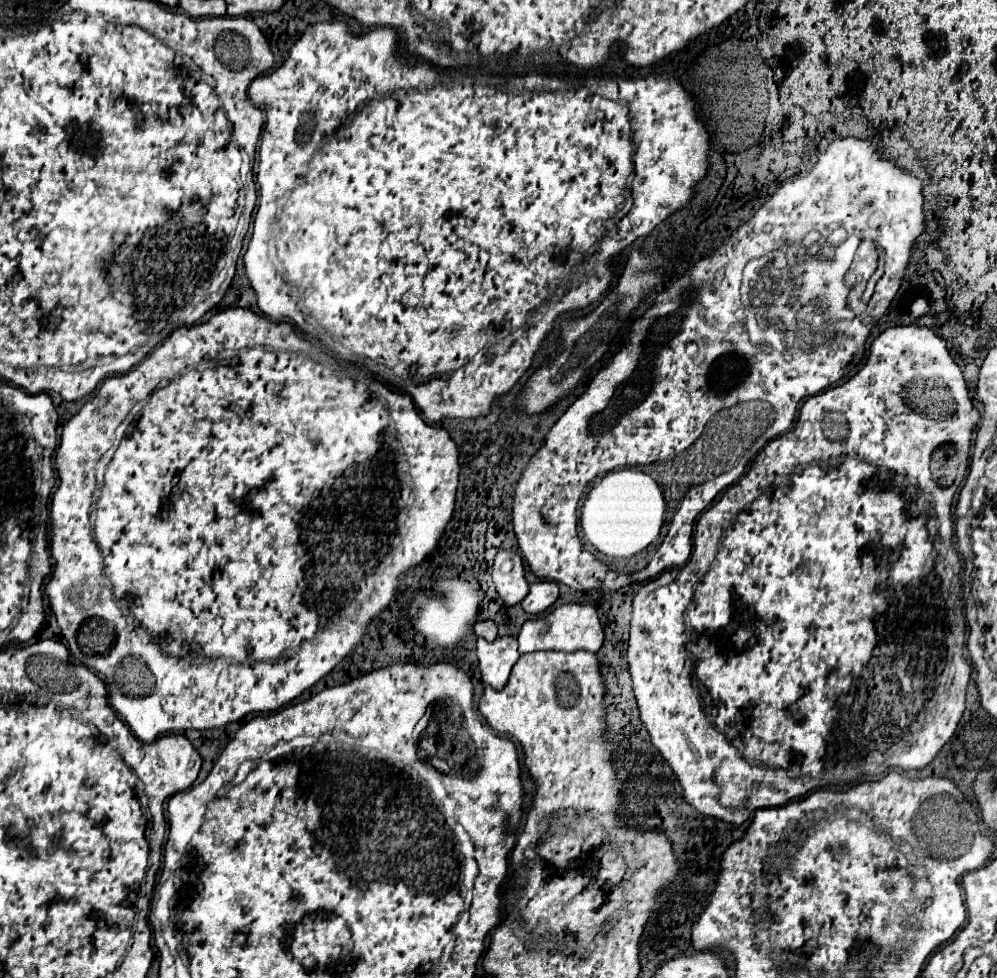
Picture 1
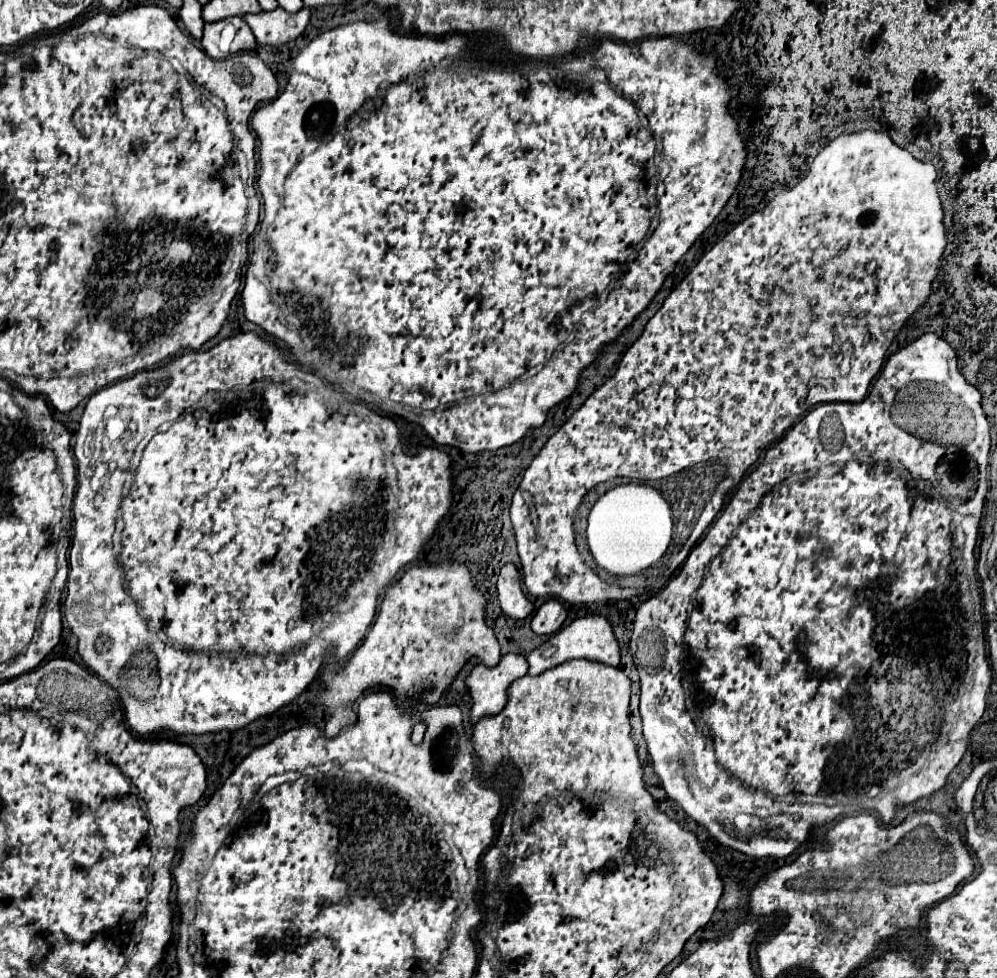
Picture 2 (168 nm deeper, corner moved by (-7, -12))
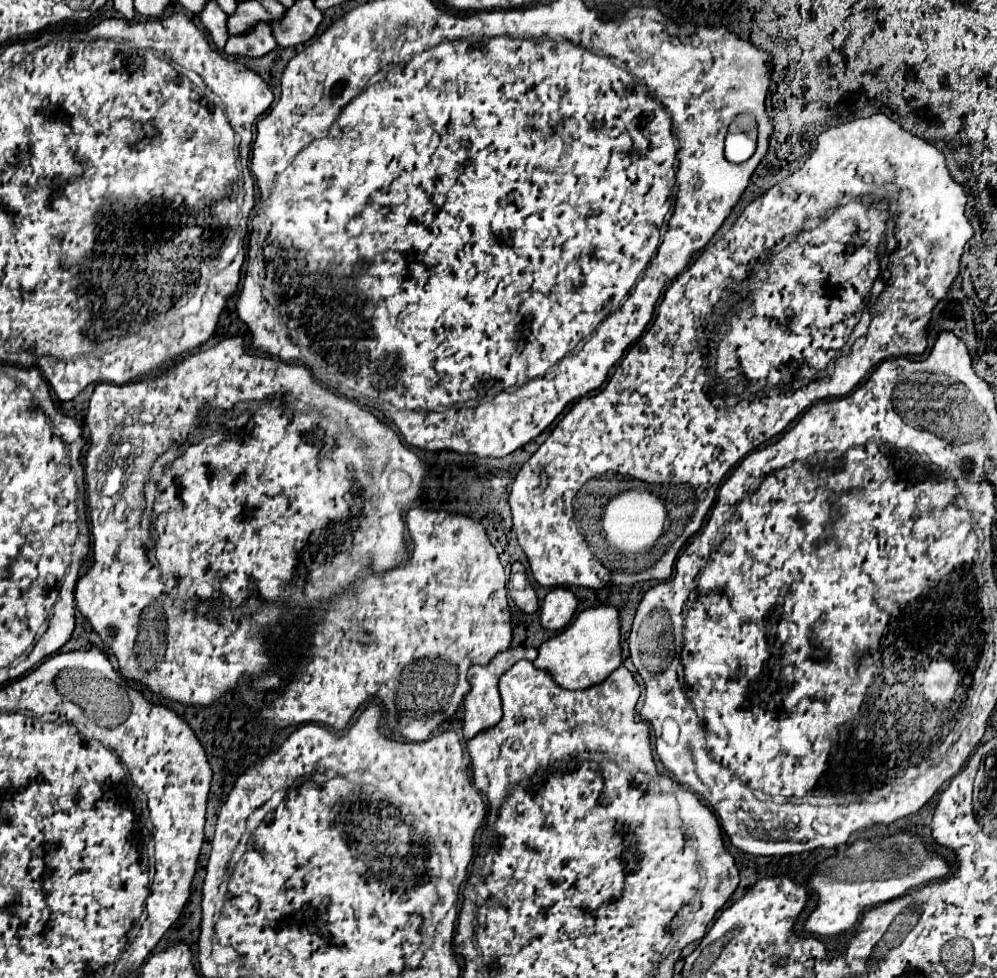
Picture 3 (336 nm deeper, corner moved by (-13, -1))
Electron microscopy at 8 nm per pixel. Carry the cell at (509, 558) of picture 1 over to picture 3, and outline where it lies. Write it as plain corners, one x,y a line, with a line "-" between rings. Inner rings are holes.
513,563
511,567
511,575
507,581
507,589
511,599
515,601
515,605
523,611
523,613
535,613
537,611
537,595
533,585
527,579
525,567
521,563

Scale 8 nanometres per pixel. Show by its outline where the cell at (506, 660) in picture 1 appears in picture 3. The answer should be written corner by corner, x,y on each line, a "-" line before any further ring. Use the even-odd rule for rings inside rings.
533,647
507,649
507,651
501,651
499,655
495,655
487,665
473,665
473,667
469,667
467,681
471,683
471,693
465,697
465,703
463,703
463,739
465,741
473,739
477,733
481,733
485,729
491,729
495,723
501,721
501,697
499,697
497,681
519,659
535,661
537,659
537,649
533,649

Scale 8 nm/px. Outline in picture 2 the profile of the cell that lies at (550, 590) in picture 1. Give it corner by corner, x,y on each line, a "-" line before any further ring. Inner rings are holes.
547,600
535,614
531,620
531,628
535,634
555,634
563,622
567,618
567,610
563,608
563,604
559,600

